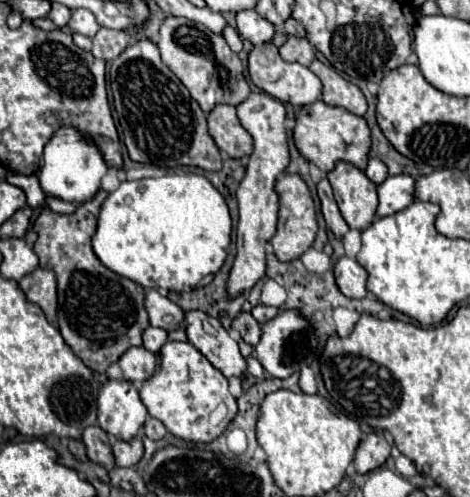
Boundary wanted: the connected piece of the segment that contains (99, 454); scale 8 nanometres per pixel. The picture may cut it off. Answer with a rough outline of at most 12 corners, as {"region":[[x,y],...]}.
{"region":[[99,425],[83,431],[87,457],[115,467],[111,439]]}

